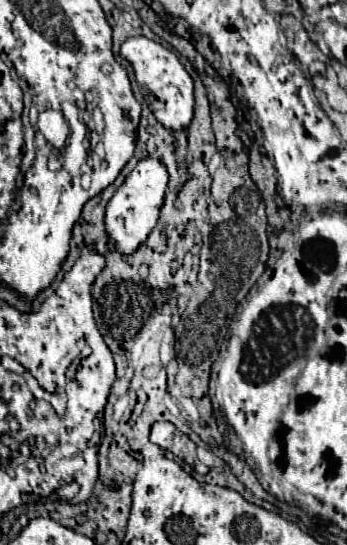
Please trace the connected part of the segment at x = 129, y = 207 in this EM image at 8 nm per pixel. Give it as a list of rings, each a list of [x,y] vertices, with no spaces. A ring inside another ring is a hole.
[[[151,158],[141,160],[107,204],[105,226],[121,254],[131,254],[133,250],[137,250],[137,246],[141,246],[141,242],[145,242],[145,238],[149,236],[149,230],[153,230],[159,218],[159,210],[163,206],[167,178],[169,176],[165,172],[165,166],[161,166],[161,162]]]

